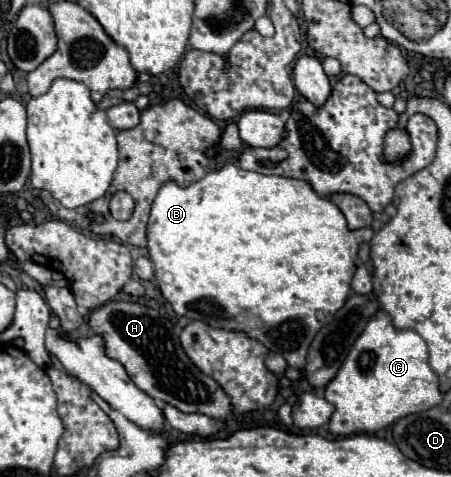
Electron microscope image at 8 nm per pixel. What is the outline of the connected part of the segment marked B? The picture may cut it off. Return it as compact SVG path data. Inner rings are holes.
M225 164L221 170L211 170L207 172L201 180L189 184L189 186L179 186L175 180L169 180L161 184L157 198L151 204L151 216L147 222L147 250L149 258L153 260L155 266L155 280L157 286L163 294L163 298L173 306L173 310L179 316L185 316L189 320L201 320L213 328L229 328L229 330L243 330L255 340L261 340L271 352L281 354L291 368L303 370L305 368L305 354L307 348L313 340L313 336L325 326L329 320L333 320L337 308L345 304L349 292L351 292L351 278L355 272L355 258L361 242L367 242L373 238L371 228L361 228L357 232L349 230L345 224L345 216L341 210L327 198L319 196L305 184L303 180L293 180L293 178L283 178L283 176L267 176L259 172L249 172L243 170L235 164Z

